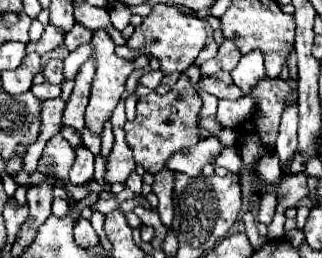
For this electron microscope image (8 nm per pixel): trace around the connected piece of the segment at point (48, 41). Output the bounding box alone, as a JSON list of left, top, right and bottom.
[26,25,64,55]

